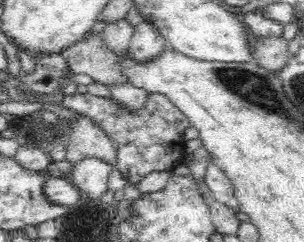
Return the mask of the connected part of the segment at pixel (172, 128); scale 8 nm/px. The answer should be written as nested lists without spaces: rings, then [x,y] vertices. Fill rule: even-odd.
[[[93,91],[85,94],[77,92],[72,95],[64,95],[61,106],[95,120],[96,124],[110,137],[116,148],[117,159],[114,168],[122,172],[126,184],[138,184],[139,180],[150,172],[172,170],[186,156],[183,134],[184,129],[190,126],[190,121],[162,93],[149,93],[144,108],[138,108],[138,110],[119,103],[112,96],[102,97]],[[122,106],[125,106],[127,111],[122,111]]]

